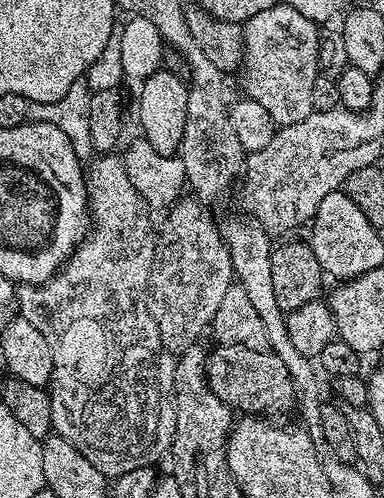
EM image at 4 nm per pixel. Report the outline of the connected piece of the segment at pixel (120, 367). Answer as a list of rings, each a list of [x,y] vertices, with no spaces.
[[[122,157],[96,158],[85,174],[93,187],[94,226],[89,237],[48,282],[18,287],[17,310],[45,336],[45,344],[53,352],[49,393],[54,433],[69,440],[93,468],[114,480],[146,466],[154,467],[155,461],[170,451],[175,431],[177,358],[165,348],[149,305],[151,269],[157,257],[157,234],[151,231],[149,207],[135,190]]]

